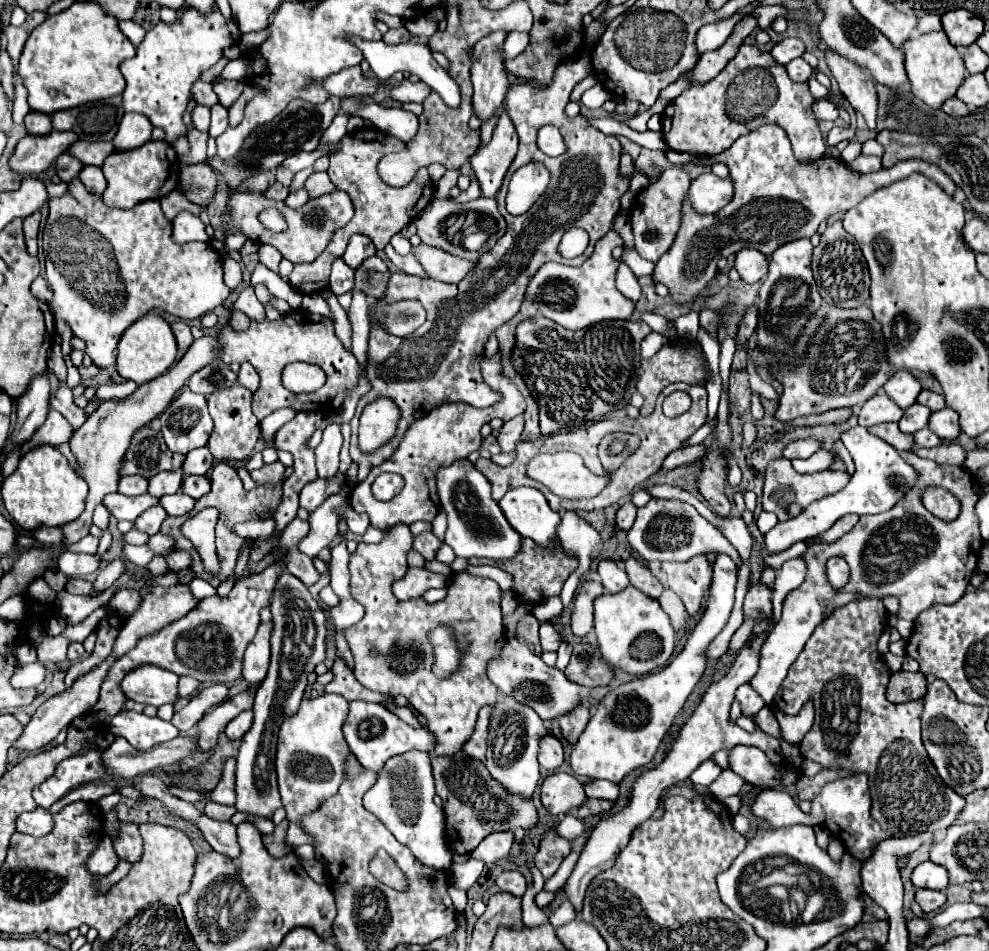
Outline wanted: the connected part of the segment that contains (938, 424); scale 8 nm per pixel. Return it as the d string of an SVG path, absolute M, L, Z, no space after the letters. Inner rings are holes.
M944 407L942 411L936 411L930 415L928 427L944 441L952 441L958 437L960 433L960 425L958 425L958 413L954 409Z

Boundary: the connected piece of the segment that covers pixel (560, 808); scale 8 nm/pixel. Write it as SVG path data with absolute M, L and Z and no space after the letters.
M556 771L550 773L542 783L542 805L552 815L564 815L570 809L580 807L584 799L584 787L574 775Z

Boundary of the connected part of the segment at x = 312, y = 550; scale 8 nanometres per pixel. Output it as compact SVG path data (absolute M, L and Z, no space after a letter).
M344 487L342 493L328 497L316 511L310 513L310 533L298 543L298 549L308 555L308 557L316 557L320 553L320 549L328 547L328 543L334 539L334 535L338 533L338 517L334 515L334 507L344 505L348 499L350 487Z

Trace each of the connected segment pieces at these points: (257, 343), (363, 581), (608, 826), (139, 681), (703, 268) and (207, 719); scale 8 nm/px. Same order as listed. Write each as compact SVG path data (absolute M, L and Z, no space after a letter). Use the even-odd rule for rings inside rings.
M292 311L288 315L282 315L276 321L250 321L248 329L236 331L228 323L220 327L220 349L222 349L222 361L226 365L230 363L252 363L254 369L260 375L260 387L254 393L252 411L262 421L266 415L274 413L282 407L294 407L296 411L320 411L330 413L338 411L342 407L342 401L352 393L352 389L358 383L360 365L356 357L346 351L340 343L340 339L334 333L334 325L330 319L324 319L320 315L312 315L308 311ZM304 361L312 365L320 365L326 373L326 383L308 395L294 395L282 385L282 369L288 363Z
M396 525L392 529L384 529L384 539L376 545L360 543L356 553L350 557L350 591L352 597L364 605L366 615L362 617L362 623L356 623L344 631L346 641L350 645L350 651L354 655L356 667L354 675L356 679L378 693L384 695L404 695L422 715L428 717L428 729L436 735L436 747L432 755L452 755L470 739L476 723L476 715L484 705L496 703L496 685L490 683L486 677L486 663L496 653L500 653L500 645L504 645L506 635L502 627L502 613L500 613L500 587L492 579L484 577L472 577L468 573L454 573L448 583L448 595L438 603L426 603L424 599L410 599L410 601L398 601L392 593L392 581L396 581L400 573L406 573L406 553L412 549L412 533L406 525ZM436 625L450 625L460 649L462 649L462 663L450 677L436 677L432 673L432 645L428 641L428 633ZM372 649L378 651L378 659L372 657Z
M752 641L740 649L730 673L720 679L718 683L712 683L708 687L708 691L704 693L700 705L696 707L696 711L692 713L692 717L682 725L680 729L680 735L672 747L672 753L664 757L664 761L656 767L656 769L650 769L650 771L644 771L636 781L634 781L634 789L632 789L632 797L630 797L630 803L628 807L614 815L614 817L608 817L608 819L602 819L598 823L598 827L592 831L592 837L586 841L580 857L578 857L578 863L564 887L570 903L574 905L574 909L580 913L580 907L582 907L582 899L584 899L584 891L588 887L588 883L594 879L594 875L598 875L600 871L608 869L614 859L616 859L616 853L620 849L626 847L632 831L646 819L650 819L650 815L656 811L658 807L658 801L662 797L662 791L684 781L684 771L694 771L698 769L706 759L710 759L716 751L720 749L731 749L736 745L754 745L758 749L762 749L764 753L768 753L768 759L774 763L774 765L780 765L784 761L782 753L780 753L780 741L766 733L762 733L760 729L757 729L753 733L748 733L740 727L734 727L730 723L730 709L734 701L734 691L752 681L752 677L756 675L758 671L758 663L760 663L760 651L754 651L752 649Z
M144 665L130 671L122 681L122 691L128 699L160 707L178 701L178 675L154 665Z
M762 125L760 129L746 133L730 149L720 153L720 159L730 159L734 199L724 209L720 209L720 213L700 215L688 205L688 197L684 197L682 225L676 233L676 241L668 253L660 257L652 273L654 283L664 283L668 287L674 305L694 303L700 291L714 279L720 257L736 255L746 247L754 247L770 255L776 247L788 241L812 237L824 219L836 213L846 213L876 189L900 181L912 173L930 177L948 195L956 193L954 181L938 165L920 159L898 161L890 169L880 169L866 175L848 169L844 161L834 157L820 157L820 161L804 165L796 161L788 135L778 125Z
M236 695L230 697L226 703L218 705L218 709L210 709L200 721L198 721L198 749L202 753L208 753L216 747L218 735L224 731L224 727L242 711L252 709L254 695Z

